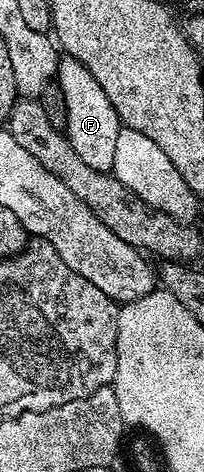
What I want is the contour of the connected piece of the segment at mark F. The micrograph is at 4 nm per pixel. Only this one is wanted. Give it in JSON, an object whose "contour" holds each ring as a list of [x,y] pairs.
{"contour":[[[59,58],[56,82],[60,93],[64,93],[66,106],[64,134],[72,149],[76,149],[84,165],[89,165],[97,171],[113,172],[116,161],[116,137],[124,128],[118,119],[116,109],[112,109],[112,101],[108,101],[104,89],[96,85],[96,77],[92,77],[92,73],[88,73],[88,69],[84,69],[84,65],[75,59]]]}

